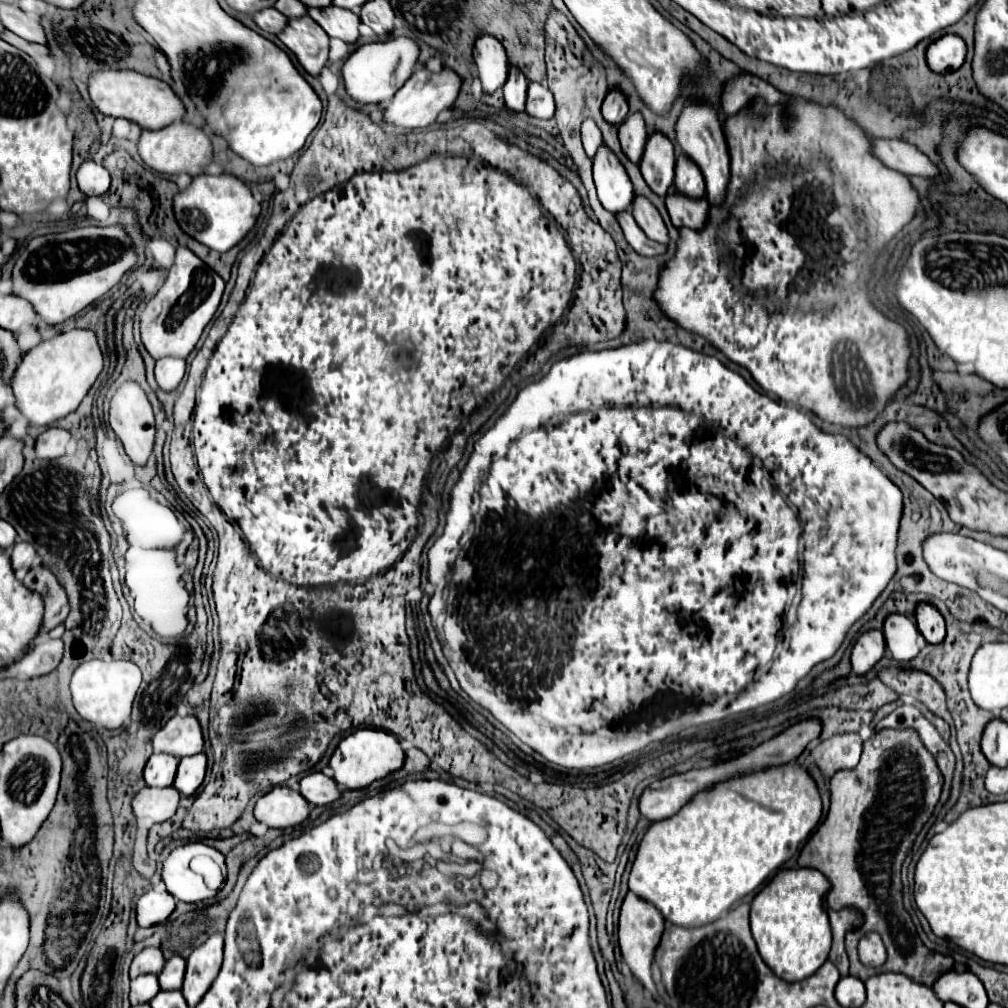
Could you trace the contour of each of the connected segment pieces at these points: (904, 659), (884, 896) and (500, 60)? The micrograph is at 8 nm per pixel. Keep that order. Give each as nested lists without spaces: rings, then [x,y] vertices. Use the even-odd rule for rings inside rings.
[[[897,613],[889,615],[885,619],[883,635],[885,635],[887,649],[891,651],[897,663],[909,663],[919,655],[919,643],[917,643],[919,631],[909,617]]]
[[[881,729],[873,733],[863,743],[863,755],[857,765],[857,773],[835,773],[831,781],[831,807],[823,823],[817,827],[817,831],[809,837],[805,843],[801,855],[799,855],[799,867],[811,867],[819,869],[831,883],[831,891],[827,893],[827,905],[831,909],[845,909],[853,907],[863,915],[863,925],[845,937],[845,947],[851,961],[851,975],[861,977],[863,981],[869,979],[875,973],[881,971],[901,971],[907,973],[913,981],[931,987],[935,979],[941,973],[947,973],[953,969],[953,959],[947,959],[943,955],[931,953],[919,939],[913,921],[909,919],[909,913],[903,911],[903,899],[901,899],[901,863],[911,851],[911,845],[921,831],[921,827],[931,817],[935,803],[939,801],[943,787],[943,775],[935,763],[935,759],[927,753],[921,739],[913,729]],[[875,931],[881,935],[885,949],[887,949],[887,961],[879,969],[871,969],[861,965],[857,955],[857,943],[859,939]]]
[[[481,37],[481,41],[477,41],[473,49],[473,59],[479,71],[483,93],[493,95],[499,87],[505,85],[509,75],[509,63],[505,57],[505,49],[501,49],[499,41],[493,41],[493,37]]]

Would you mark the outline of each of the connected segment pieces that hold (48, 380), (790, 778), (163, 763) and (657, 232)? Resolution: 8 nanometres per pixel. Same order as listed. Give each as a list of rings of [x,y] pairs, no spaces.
[[[73,329],[55,335],[53,339],[41,341],[21,359],[11,379],[15,405],[29,425],[47,427],[79,407],[79,403],[91,389],[101,369],[103,369],[103,355],[99,351],[93,331]]]
[[[795,763],[781,765],[781,767],[771,767],[767,771],[757,771],[753,775],[745,775],[745,777],[737,777],[737,779],[723,781],[723,783],[715,785],[715,789],[709,789],[705,793],[699,793],[691,801],[691,805],[685,805],[685,809],[681,809],[673,817],[651,823],[651,827],[647,829],[647,833],[645,833],[641,845],[639,845],[637,859],[635,859],[633,869],[631,869],[631,875],[629,875],[629,891],[635,893],[639,899],[651,903],[663,915],[665,921],[669,921],[669,923],[673,923],[677,927],[687,927],[689,929],[689,927],[709,925],[709,923],[721,919],[737,901],[741,901],[747,893],[755,891],[759,885],[763,885],[767,877],[771,877],[783,863],[787,863],[797,853],[799,843],[803,839],[807,839],[809,833],[815,829],[815,825],[819,823],[819,819],[821,819],[821,797],[819,797],[819,791],[815,787],[815,781],[809,777],[809,773],[803,767],[799,767]]]
[[[165,753],[151,755],[145,765],[145,783],[149,787],[171,787],[177,771],[177,759]]]
[[[635,195],[635,201],[633,201],[633,217],[637,221],[637,225],[645,231],[645,235],[651,239],[651,241],[657,241],[661,245],[669,245],[669,233],[667,233],[667,227],[659,215],[659,211],[641,195]]]

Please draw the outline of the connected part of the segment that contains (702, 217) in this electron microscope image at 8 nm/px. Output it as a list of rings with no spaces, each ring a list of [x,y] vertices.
[[[671,193],[665,199],[667,211],[671,215],[671,223],[681,229],[693,229],[693,231],[701,231],[707,225],[709,219],[709,203],[707,199],[701,201],[689,201],[689,197],[677,197],[677,193]]]

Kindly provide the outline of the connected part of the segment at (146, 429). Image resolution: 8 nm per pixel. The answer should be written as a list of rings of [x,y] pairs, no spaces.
[[[129,379],[117,387],[111,399],[111,407],[109,407],[109,425],[115,431],[115,435],[123,441],[123,447],[127,455],[131,457],[131,461],[135,465],[145,465],[151,455],[153,441],[155,441],[155,419],[153,419],[151,403],[137,381]]]

